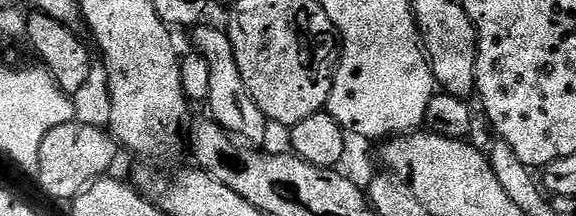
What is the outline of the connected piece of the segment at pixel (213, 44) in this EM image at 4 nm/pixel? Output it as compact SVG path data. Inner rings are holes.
M201 24L192 31L196 53L201 54L211 67L211 92L207 99L208 113L214 122L218 122L224 130L230 130L238 138L244 138L250 144L261 144L265 138L265 126L267 119L259 108L259 104L247 90L243 82L243 75L236 64L235 52L232 50L232 42L224 29L216 30L213 26Z

